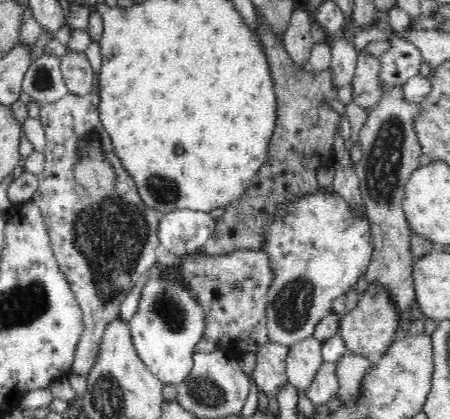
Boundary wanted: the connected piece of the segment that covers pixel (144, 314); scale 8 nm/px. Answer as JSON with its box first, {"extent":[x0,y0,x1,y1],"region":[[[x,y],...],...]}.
{"extent":[128,274,203,385],"region":[[[158,274],[147,275],[137,313],[128,324],[138,357],[163,385],[188,378],[194,365],[194,347],[202,339],[203,312],[182,286],[167,285]]]}

